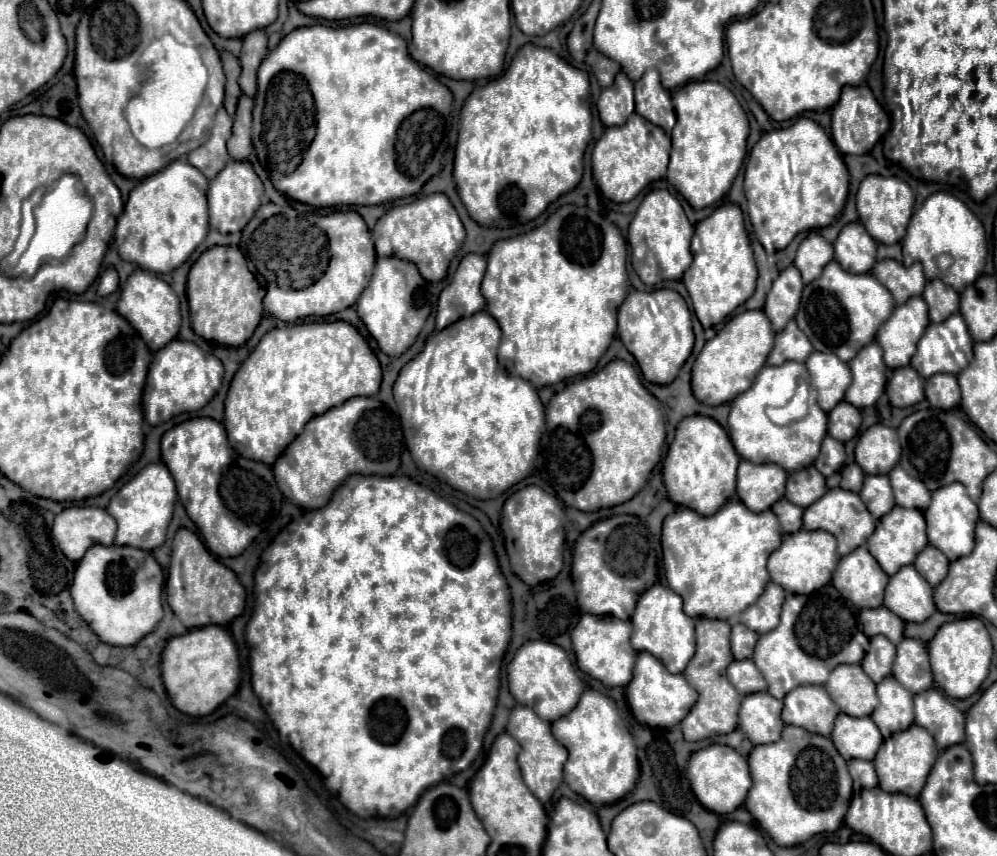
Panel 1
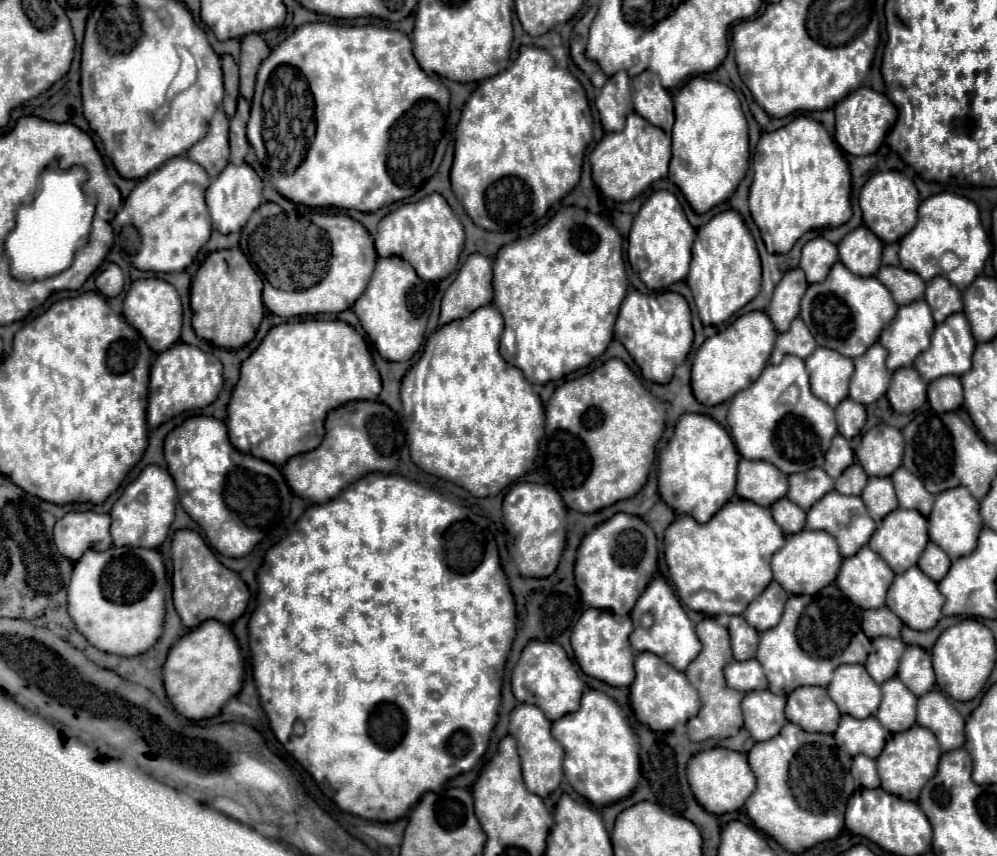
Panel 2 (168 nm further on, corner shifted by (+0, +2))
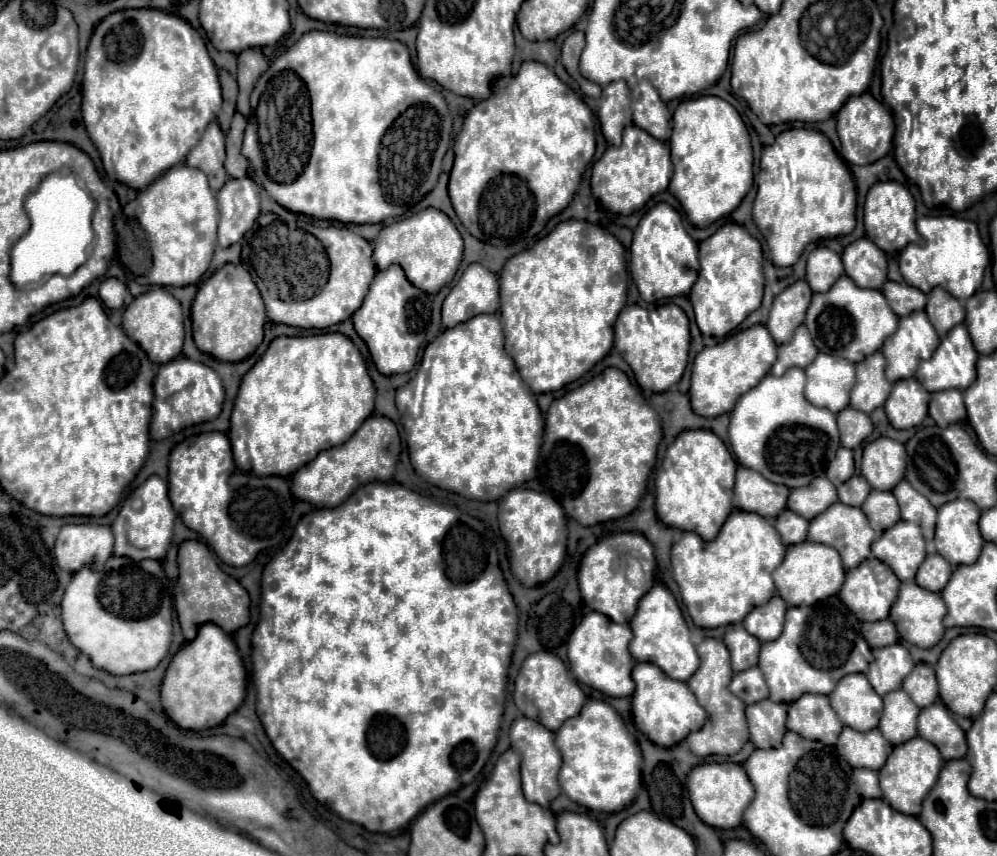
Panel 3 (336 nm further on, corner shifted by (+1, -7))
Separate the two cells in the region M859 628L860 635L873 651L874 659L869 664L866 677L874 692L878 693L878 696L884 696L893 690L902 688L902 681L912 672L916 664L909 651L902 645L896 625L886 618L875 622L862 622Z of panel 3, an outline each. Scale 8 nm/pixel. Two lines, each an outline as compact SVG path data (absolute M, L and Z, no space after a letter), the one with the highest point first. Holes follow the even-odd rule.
M888 618L875 622L862 622L859 628L860 635L868 643L871 650L894 645L901 641L896 625Z
M902 642L873 648L872 651L874 659L869 664L866 677L874 692L878 693L878 696L884 696L902 688L902 681L916 666Z

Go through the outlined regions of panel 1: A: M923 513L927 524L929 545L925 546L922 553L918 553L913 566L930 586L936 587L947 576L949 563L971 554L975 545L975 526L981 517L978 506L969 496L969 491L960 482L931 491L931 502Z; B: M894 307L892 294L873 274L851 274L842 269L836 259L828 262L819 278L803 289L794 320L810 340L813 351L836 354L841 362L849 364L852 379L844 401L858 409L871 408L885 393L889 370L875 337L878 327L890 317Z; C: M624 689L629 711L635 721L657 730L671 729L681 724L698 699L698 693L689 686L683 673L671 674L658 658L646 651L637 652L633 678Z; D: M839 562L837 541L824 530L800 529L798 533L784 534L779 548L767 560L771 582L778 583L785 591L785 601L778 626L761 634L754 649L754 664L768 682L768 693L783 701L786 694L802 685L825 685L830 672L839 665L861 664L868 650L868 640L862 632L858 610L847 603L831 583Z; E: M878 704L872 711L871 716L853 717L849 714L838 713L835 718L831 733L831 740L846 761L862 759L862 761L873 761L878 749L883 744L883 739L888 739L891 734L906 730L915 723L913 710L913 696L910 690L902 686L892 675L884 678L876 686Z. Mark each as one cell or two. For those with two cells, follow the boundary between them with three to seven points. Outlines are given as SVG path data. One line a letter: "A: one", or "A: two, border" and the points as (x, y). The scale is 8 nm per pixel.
A: two, border (929, 545), (937, 547), (949, 562)
B: two, border (874, 341), (864, 345), (846, 362)
C: one
D: two, border (830, 583), (828, 582), (807, 594), (785, 593)
E: two, border (871, 716), (873, 723), (883, 738)

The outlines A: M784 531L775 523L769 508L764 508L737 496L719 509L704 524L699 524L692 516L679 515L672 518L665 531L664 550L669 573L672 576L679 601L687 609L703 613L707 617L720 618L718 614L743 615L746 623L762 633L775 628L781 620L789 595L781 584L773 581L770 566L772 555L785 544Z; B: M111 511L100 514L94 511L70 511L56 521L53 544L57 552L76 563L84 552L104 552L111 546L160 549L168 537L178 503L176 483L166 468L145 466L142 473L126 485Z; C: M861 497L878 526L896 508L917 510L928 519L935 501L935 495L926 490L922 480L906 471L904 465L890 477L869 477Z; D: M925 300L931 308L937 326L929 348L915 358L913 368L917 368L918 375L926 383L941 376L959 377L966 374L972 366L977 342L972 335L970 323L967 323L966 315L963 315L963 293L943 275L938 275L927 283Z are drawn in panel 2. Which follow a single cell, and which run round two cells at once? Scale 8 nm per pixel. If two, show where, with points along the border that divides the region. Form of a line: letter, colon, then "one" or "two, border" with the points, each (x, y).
A: two, border (773, 581), (749, 603), (743, 614)
B: two, border (109, 513), (110, 524), (108, 530), (113, 545)
C: two, border (890, 477), (895, 492), (899, 507)
D: two, border (962, 312), (957, 311), (950, 314), (937, 325)

